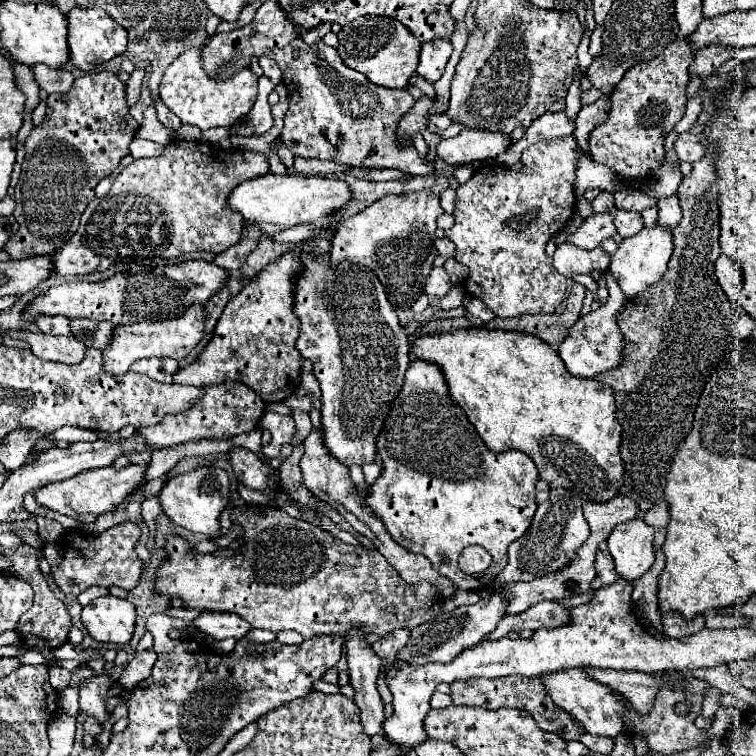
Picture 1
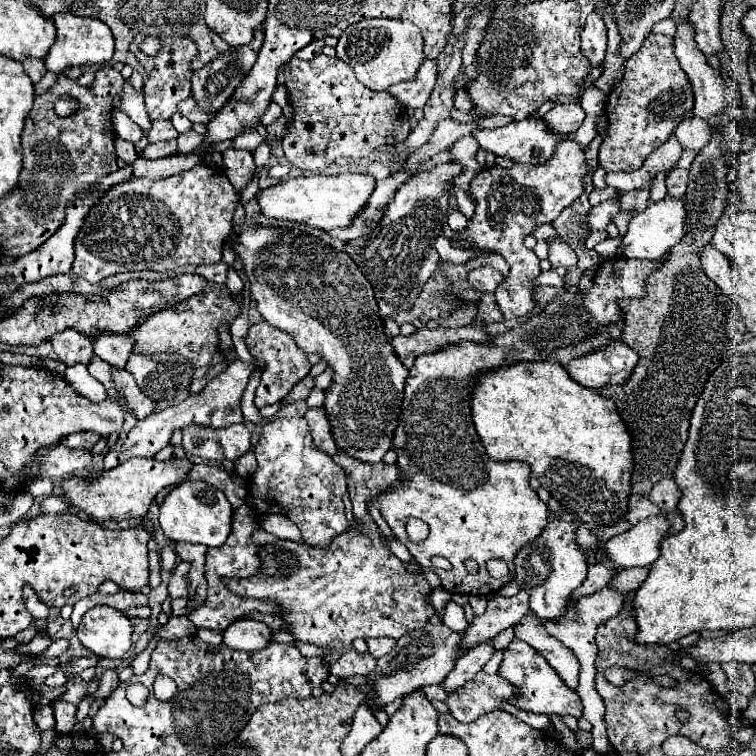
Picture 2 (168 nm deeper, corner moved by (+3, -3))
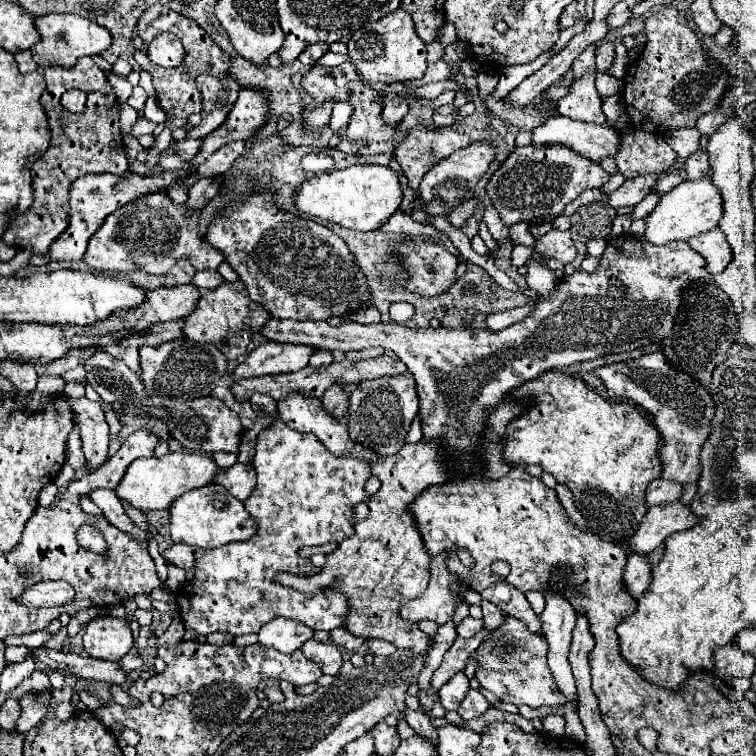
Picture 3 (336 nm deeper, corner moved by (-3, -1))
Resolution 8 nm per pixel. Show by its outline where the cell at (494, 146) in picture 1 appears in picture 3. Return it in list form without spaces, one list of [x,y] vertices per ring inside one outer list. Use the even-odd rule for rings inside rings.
[[[558,115],[550,117],[544,125],[536,127],[532,133],[532,145],[548,145],[548,143],[562,143],[588,159],[602,161],[604,157],[618,155],[622,137],[612,127],[574,121],[570,117]]]

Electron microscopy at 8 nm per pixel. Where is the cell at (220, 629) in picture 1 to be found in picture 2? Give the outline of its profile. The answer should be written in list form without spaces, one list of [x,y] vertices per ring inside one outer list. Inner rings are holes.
[[[238,619],[234,625],[228,625],[222,631],[222,639],[230,649],[240,651],[258,651],[270,643],[272,629],[260,621],[252,619]]]

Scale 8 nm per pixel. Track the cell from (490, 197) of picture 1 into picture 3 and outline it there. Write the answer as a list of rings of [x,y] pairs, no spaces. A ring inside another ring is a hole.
[[[516,147],[516,151],[502,163],[502,167],[494,173],[494,177],[490,179],[488,195],[494,203],[494,207],[498,207],[498,213],[502,217],[502,221],[506,225],[514,225],[514,223],[536,223],[540,219],[550,219],[556,217],[564,211],[564,207],[568,203],[572,203],[582,191],[586,189],[594,189],[604,185],[610,179],[610,175],[602,169],[600,163],[592,161],[592,159],[582,159],[582,155],[576,155],[576,151],[568,151],[568,147]]]

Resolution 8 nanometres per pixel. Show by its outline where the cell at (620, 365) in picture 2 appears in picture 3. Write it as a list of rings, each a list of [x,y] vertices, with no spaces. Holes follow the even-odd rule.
[[[648,353],[634,361],[606,365],[594,373],[604,381],[610,397],[632,399],[652,415],[652,423],[664,439],[660,449],[664,465],[662,479],[674,479],[682,485],[698,481],[702,443],[710,437],[710,423],[714,419],[714,401],[708,389],[690,375],[682,375],[682,371],[668,365],[662,353]]]

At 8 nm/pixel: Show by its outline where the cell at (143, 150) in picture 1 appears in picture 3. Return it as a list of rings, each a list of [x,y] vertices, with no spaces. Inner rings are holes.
[[[184,139],[182,143],[178,143],[178,155],[180,155],[182,159],[190,161],[190,159],[194,159],[194,157],[200,153],[200,147],[202,147],[200,139],[198,139],[198,141],[196,141],[196,139]]]

